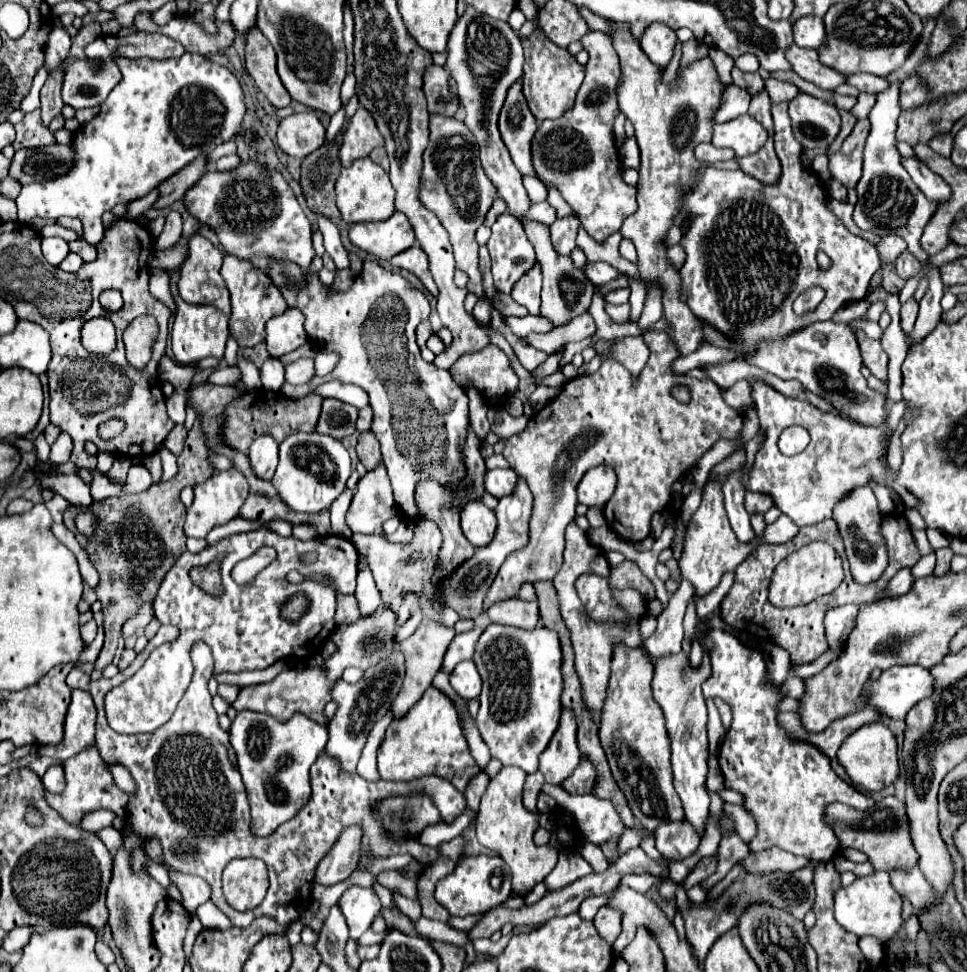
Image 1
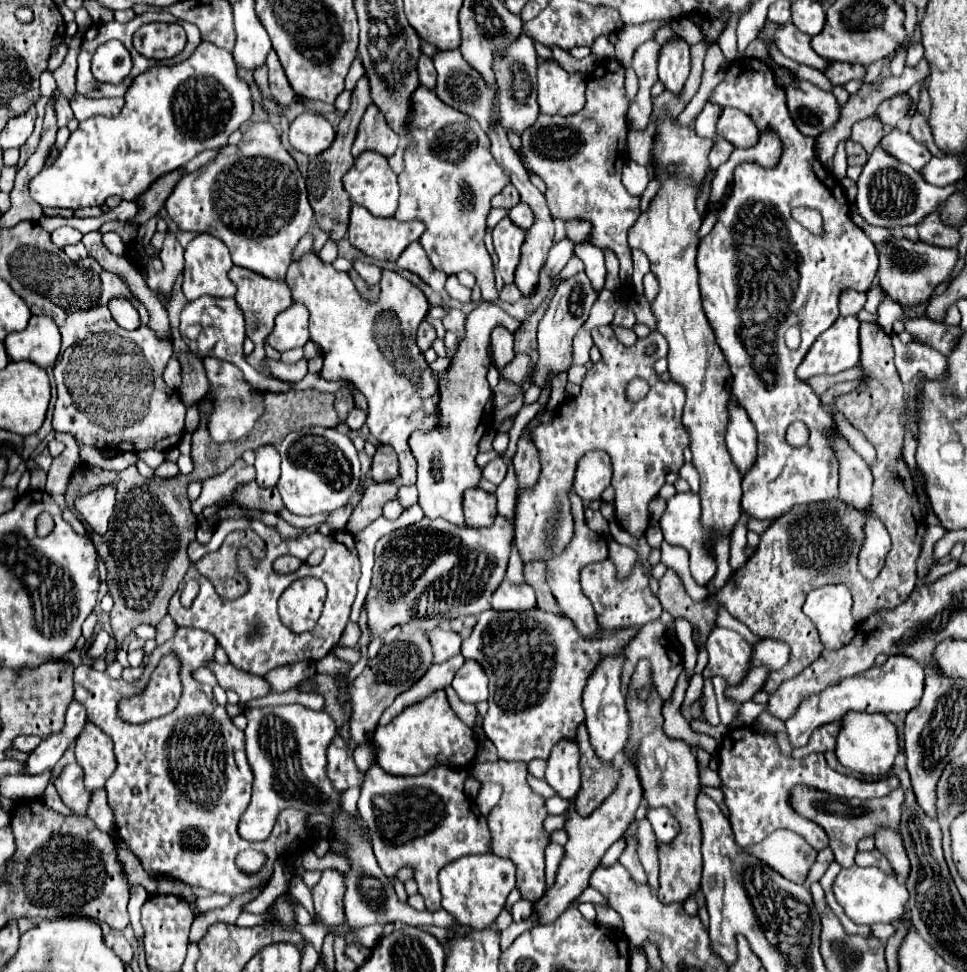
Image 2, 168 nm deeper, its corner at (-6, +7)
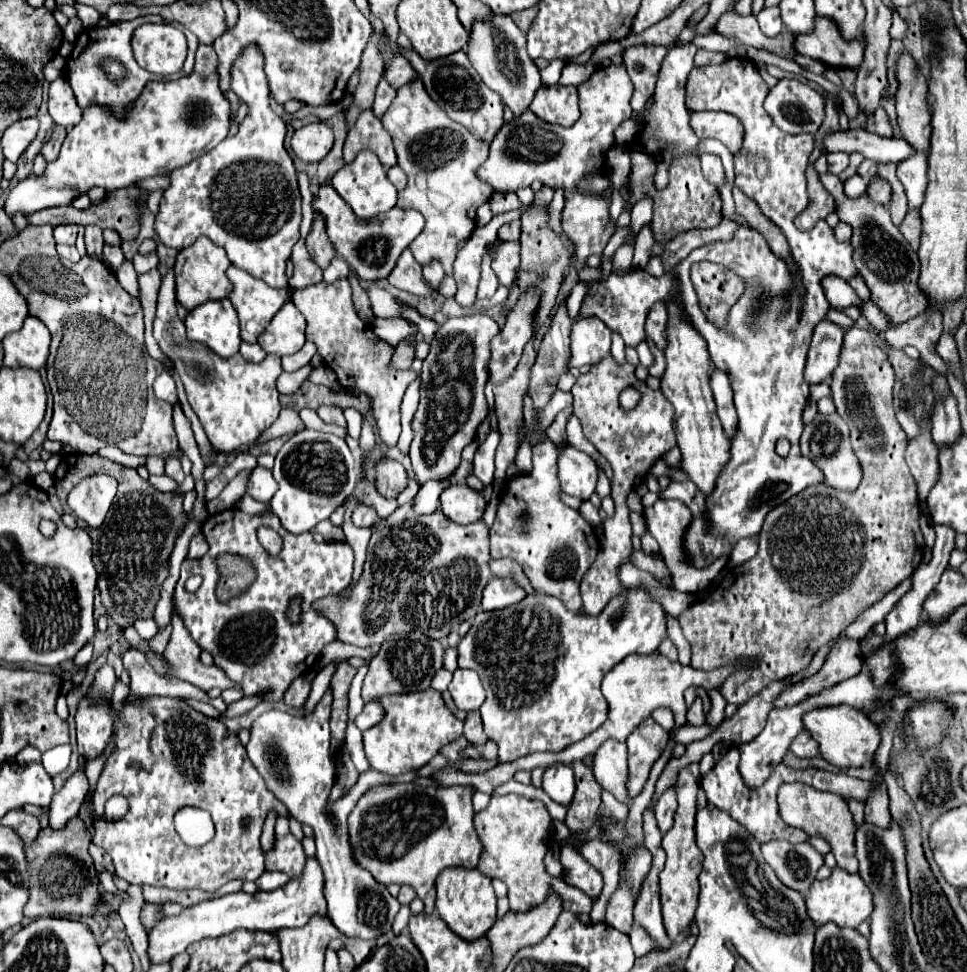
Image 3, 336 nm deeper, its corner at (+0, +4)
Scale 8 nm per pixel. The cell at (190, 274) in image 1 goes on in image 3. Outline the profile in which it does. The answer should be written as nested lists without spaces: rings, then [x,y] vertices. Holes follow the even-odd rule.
[[[201,237],[197,239],[193,245],[185,247],[179,251],[177,259],[175,259],[175,287],[177,287],[177,303],[183,305],[187,311],[191,311],[193,307],[211,301],[211,299],[225,299],[233,285],[227,279],[225,271],[229,267],[229,259],[225,255],[225,251],[217,245],[213,245],[209,239]]]

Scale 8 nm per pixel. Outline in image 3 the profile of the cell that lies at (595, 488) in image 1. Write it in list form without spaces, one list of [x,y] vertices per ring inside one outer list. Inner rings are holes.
[[[567,445],[561,455],[559,455],[559,481],[561,481],[561,489],[567,495],[573,495],[581,501],[587,501],[591,497],[591,493],[595,491],[595,483],[597,483],[597,465],[595,461]]]

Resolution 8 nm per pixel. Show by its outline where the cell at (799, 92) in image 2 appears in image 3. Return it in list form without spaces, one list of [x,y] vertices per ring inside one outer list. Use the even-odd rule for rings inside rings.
[[[781,79],[769,91],[765,111],[781,131],[791,135],[815,135],[825,117],[823,95],[797,79]]]

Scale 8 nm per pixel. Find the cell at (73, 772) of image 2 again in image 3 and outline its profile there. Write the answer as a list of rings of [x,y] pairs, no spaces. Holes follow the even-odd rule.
[[[80,756],[79,771],[63,785],[61,791],[53,795],[51,809],[49,809],[49,827],[53,827],[55,831],[65,827],[69,819],[73,819],[79,813],[79,807],[89,793],[89,783],[87,783],[84,771],[85,762]]]

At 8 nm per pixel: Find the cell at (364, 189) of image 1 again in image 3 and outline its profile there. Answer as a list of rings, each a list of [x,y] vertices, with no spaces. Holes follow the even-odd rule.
[[[361,151],[353,163],[343,165],[333,175],[331,185],[359,219],[373,219],[373,217],[389,211],[397,201],[397,189],[387,179],[387,171],[381,165],[381,161],[377,159],[377,155],[373,155],[373,151]]]

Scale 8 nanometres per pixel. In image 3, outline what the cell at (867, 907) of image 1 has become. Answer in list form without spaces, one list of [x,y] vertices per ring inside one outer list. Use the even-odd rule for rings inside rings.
[[[835,867],[833,875],[823,881],[815,881],[811,885],[809,895],[805,897],[807,913],[815,925],[825,925],[825,923],[835,923],[837,927],[851,927],[857,929],[861,921],[867,921],[873,913],[873,895],[865,887],[863,879],[855,873],[847,873],[845,869]]]

